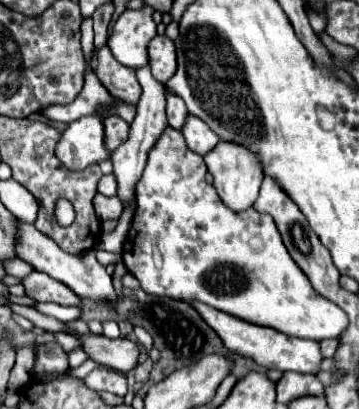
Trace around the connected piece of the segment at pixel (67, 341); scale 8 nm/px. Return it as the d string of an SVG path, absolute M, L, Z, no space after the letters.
M54 333L53 335L55 337L55 340L62 346L62 348L67 353L77 347L81 347L81 341L79 340L79 338L73 335L63 333Z

